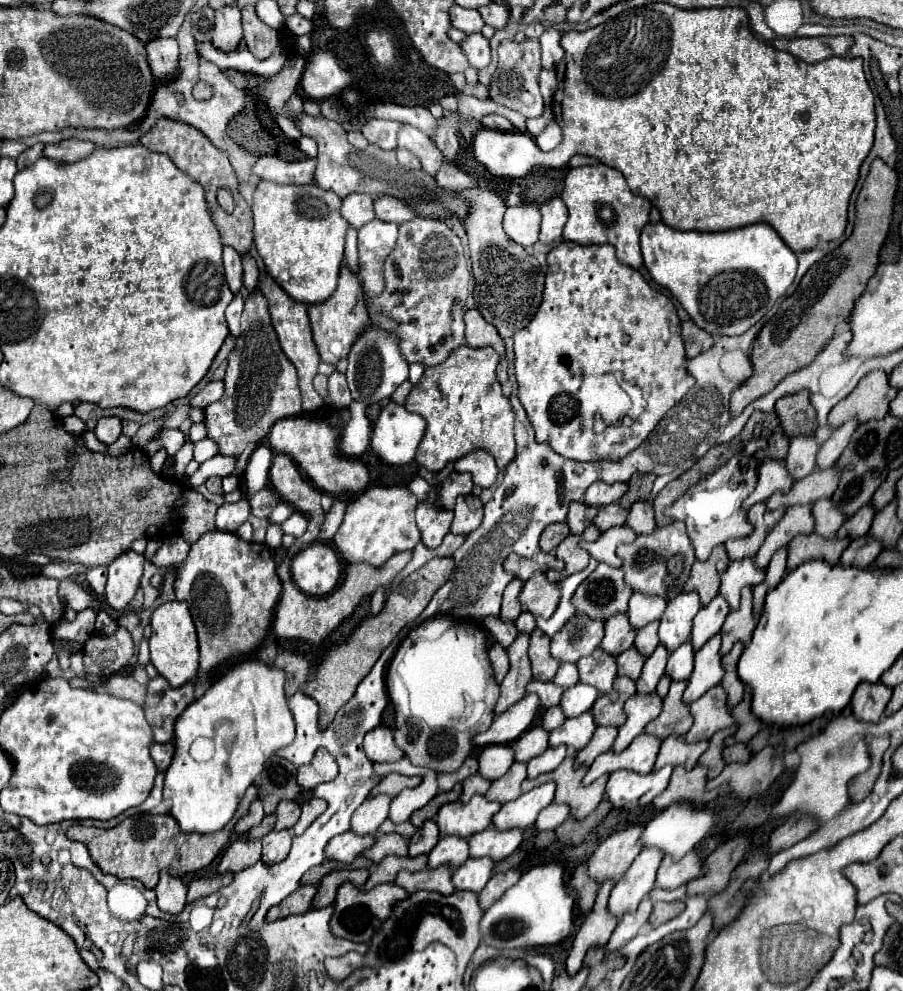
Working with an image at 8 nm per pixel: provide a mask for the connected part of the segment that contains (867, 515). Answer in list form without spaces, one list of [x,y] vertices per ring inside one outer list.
[[[864,504],[852,518],[848,518],[844,522],[844,526],[838,530],[838,536],[846,536],[850,534],[852,538],[858,538],[858,536],[864,536],[870,526],[872,526],[872,518],[874,518],[876,510],[872,504]]]

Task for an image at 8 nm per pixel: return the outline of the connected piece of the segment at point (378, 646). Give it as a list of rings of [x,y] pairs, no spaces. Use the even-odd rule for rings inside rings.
[[[434,558],[428,564],[424,564],[422,568],[414,570],[388,594],[384,608],[376,616],[366,616],[344,644],[332,648],[322,658],[312,682],[308,680],[302,686],[302,692],[308,694],[312,700],[316,700],[320,706],[320,714],[318,714],[320,730],[326,730],[326,726],[332,722],[336,712],[354,696],[358,682],[372,670],[372,666],[376,664],[376,660],[380,658],[384,648],[388,648],[388,644],[396,638],[396,634],[408,622],[418,618],[418,614],[424,610],[424,606],[428,606],[428,602],[432,600],[432,594],[436,594],[436,590],[450,578],[452,570],[454,570],[452,558]]]

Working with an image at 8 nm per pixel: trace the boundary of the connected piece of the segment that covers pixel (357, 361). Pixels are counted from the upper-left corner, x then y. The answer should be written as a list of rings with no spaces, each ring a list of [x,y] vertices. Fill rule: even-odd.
[[[370,324],[368,330],[354,342],[348,354],[346,380],[348,380],[352,398],[366,404],[380,402],[382,398],[390,398],[406,378],[408,378],[408,364],[400,354],[398,340],[394,338],[394,334],[390,332],[384,334],[384,330],[376,330],[376,326]]]

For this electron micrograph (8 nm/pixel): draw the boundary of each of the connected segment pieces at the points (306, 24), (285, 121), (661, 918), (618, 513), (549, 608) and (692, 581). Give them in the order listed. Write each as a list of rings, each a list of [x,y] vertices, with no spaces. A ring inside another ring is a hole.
[[[298,13],[286,17],[285,24],[287,29],[297,37],[309,35],[312,31],[311,20],[304,18]]]
[[[284,113],[276,115],[275,120],[281,131],[288,139],[292,141],[298,141],[302,136],[302,133],[296,122],[287,117]]]
[[[674,900],[674,902],[658,902],[654,906],[654,912],[650,916],[650,924],[656,928],[672,918],[676,918],[680,912],[684,910],[684,902],[682,900]]]
[[[608,504],[608,506],[600,506],[598,510],[598,516],[594,518],[594,524],[606,532],[608,528],[614,528],[614,526],[624,526],[628,518],[628,510],[622,508],[620,504]]]
[[[538,570],[528,582],[524,582],[520,602],[526,612],[550,618],[560,602],[560,586],[556,582],[548,582],[546,574]]]
[[[724,544],[722,546],[716,546],[710,554],[710,558],[706,562],[694,562],[692,566],[692,572],[688,576],[688,582],[684,586],[686,592],[690,590],[696,590],[700,594],[700,600],[702,600],[702,606],[706,606],[716,594],[718,594],[718,588],[720,588],[720,576],[718,576],[718,570],[716,570],[716,564],[728,556]]]

